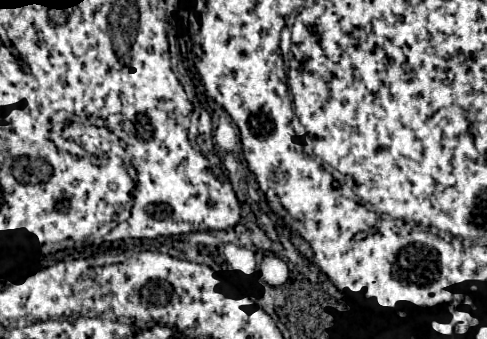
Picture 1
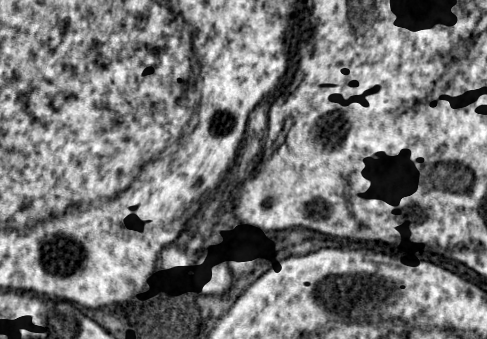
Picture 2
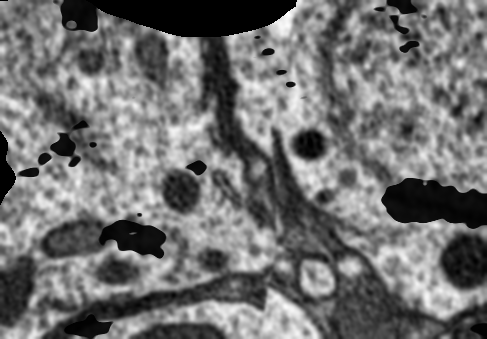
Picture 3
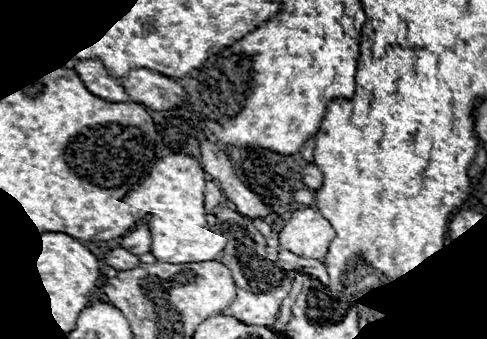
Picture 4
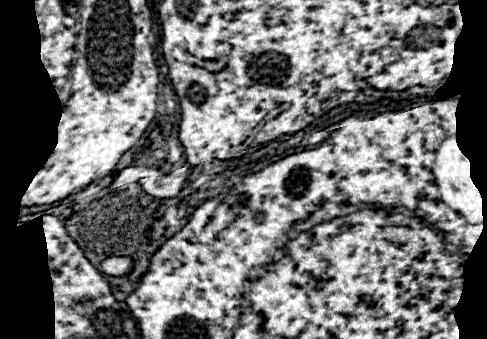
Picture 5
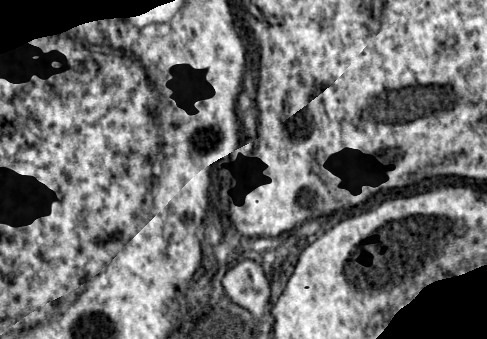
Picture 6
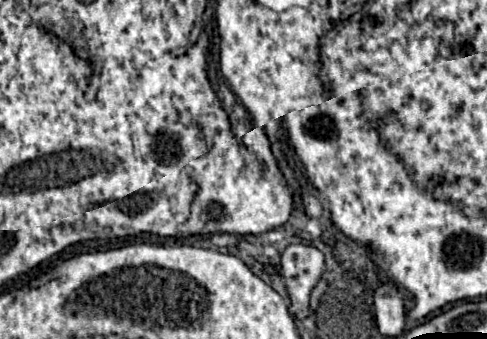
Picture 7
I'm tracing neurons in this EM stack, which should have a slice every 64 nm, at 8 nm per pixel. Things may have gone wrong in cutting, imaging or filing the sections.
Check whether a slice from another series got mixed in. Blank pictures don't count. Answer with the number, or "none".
4

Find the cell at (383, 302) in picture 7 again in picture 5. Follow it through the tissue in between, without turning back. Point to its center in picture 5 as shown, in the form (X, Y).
(116, 267)

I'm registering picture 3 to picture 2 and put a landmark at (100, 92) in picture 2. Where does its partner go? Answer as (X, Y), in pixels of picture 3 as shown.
(416, 94)

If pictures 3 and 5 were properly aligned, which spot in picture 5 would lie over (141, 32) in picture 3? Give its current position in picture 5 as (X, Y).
(437, 28)

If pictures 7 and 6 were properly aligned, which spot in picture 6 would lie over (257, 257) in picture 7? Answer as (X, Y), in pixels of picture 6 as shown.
(283, 258)

